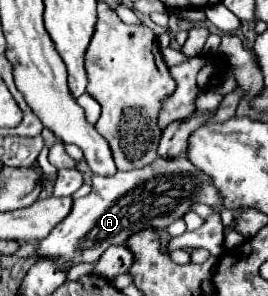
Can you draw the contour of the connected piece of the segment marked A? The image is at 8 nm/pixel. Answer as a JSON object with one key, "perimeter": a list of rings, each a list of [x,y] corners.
{"perimeter":[[[186,154],[178,156],[178,160],[156,158],[146,168],[116,172],[112,178],[92,176],[92,192],[74,200],[66,220],[56,224],[54,230],[40,240],[36,252],[40,256],[66,260],[68,264],[96,262],[108,246],[126,242],[140,230],[168,228],[174,220],[180,220],[186,212],[190,212],[194,202],[220,208],[220,212],[226,210],[210,176],[198,172],[198,168],[186,160]]]}

